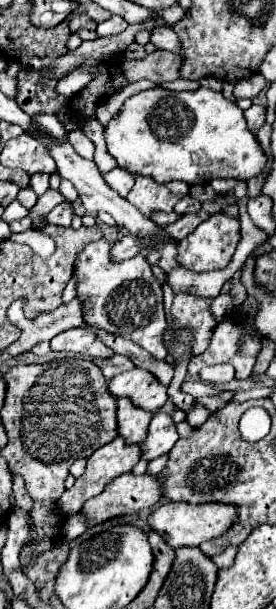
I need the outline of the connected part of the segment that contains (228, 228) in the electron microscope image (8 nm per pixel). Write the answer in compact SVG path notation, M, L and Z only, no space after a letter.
M223 212L213 214L209 220L201 222L185 240L177 242L177 262L193 272L209 272L209 270L219 270L225 268L239 242L239 222L235 218L229 218Z

